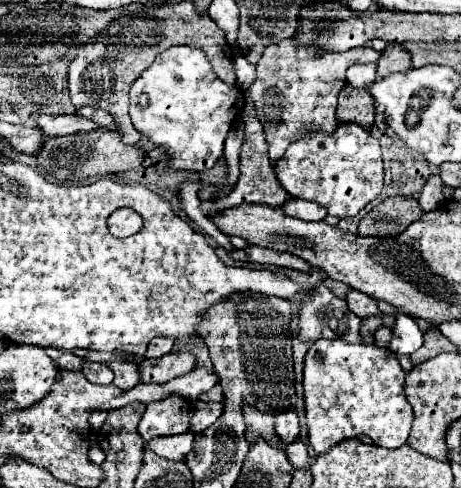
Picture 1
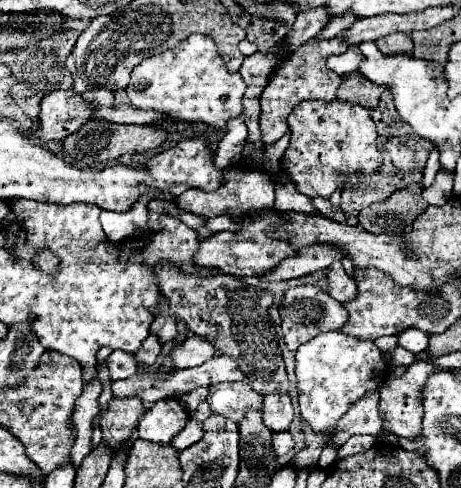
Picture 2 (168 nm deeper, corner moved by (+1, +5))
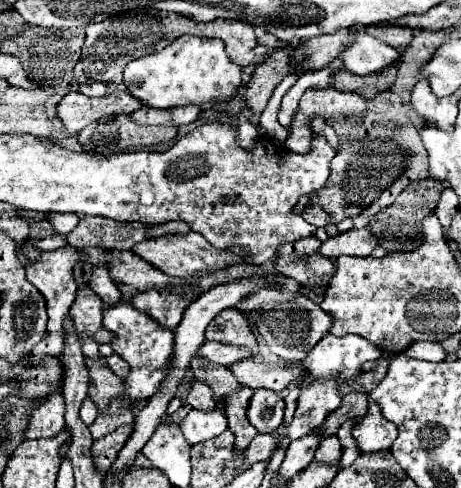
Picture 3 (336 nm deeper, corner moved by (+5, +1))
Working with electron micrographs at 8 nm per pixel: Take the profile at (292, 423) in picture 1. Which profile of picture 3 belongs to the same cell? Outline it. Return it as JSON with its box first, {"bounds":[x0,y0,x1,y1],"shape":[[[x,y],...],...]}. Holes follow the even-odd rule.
{"bounds":[248,389,284,433],"shape":[[[258,389],[252,395],[248,407],[248,421],[258,433],[274,433],[284,419],[284,399],[280,393],[270,389]]]}

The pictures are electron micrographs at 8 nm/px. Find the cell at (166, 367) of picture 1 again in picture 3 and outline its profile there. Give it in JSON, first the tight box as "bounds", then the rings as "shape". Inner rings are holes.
{"bounds":[200,341,252,365],"shape":[[[204,341],[200,347],[200,357],[204,357],[206,361],[218,363],[218,365],[232,365],[240,359],[248,359],[252,357],[252,353],[234,347],[234,345],[224,345],[224,343],[216,343],[216,341]]]}

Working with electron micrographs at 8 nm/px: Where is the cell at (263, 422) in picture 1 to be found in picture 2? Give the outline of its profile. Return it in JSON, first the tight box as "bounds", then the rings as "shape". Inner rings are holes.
{"bounds":[208,381,262,423],"shape":[[[232,381],[232,383],[210,385],[208,403],[212,413],[238,423],[244,419],[246,409],[260,409],[262,395],[256,393],[248,383]]]}

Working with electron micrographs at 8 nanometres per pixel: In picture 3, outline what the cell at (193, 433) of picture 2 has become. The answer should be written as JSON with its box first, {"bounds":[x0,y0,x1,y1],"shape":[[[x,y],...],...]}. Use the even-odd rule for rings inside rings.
{"bounds":[180,409,228,445],"shape":[[[192,409],[180,425],[180,429],[190,445],[212,439],[212,437],[220,435],[226,427],[228,427],[228,421],[224,417],[224,411],[218,411],[218,409],[214,409],[210,413],[202,413],[202,411]]]}

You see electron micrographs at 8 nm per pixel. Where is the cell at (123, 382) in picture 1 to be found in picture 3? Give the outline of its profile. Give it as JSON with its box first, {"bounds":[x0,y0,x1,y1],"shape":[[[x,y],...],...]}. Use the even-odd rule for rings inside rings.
{"bounds":[106,355,130,377],"shape":[[[110,355],[110,357],[106,357],[106,363],[108,363],[108,367],[118,375],[118,377],[128,377],[128,373],[130,373],[130,367],[128,367],[128,363],[120,357],[120,355]]]}

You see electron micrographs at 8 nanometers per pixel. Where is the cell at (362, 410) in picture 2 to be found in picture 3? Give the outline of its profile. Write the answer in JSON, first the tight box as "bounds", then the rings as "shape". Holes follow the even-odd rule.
{"bounds":[314,437,342,463],"shape":[[[326,437],[324,441],[320,441],[320,449],[316,449],[314,453],[314,461],[316,463],[338,463],[342,455],[342,445],[338,437]]]}

